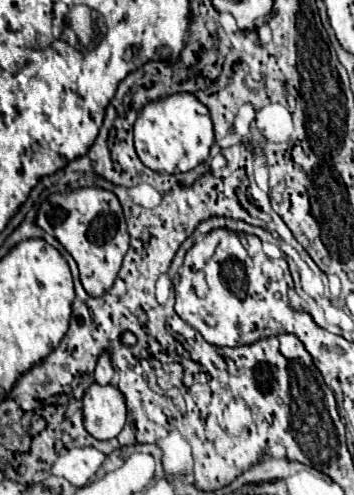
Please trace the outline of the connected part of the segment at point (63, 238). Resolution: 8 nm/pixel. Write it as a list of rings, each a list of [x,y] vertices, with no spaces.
[[[85,187],[67,195],[53,193],[39,209],[39,227],[51,233],[77,261],[83,289],[91,297],[101,297],[113,287],[121,261],[129,249],[129,233],[117,197],[99,187]]]

